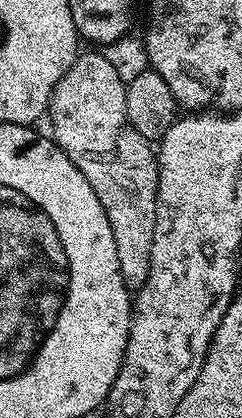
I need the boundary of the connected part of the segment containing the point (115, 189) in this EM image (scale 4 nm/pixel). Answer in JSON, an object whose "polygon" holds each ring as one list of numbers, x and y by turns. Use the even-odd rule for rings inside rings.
{"polygon":[[84,50,73,61,69,73,57,81,51,94,49,120,51,119,50,138,62,149,85,173,85,181,93,185,93,193,97,193,97,201,101,201,101,209,105,209,105,217,109,217,109,225,113,229,113,241,117,241,117,265,121,265,121,277,127,290,134,293,140,291,149,277,151,254,153,253,153,229,155,228,155,210,157,209,157,189,159,188,159,160,154,146,129,121,129,113,125,109,125,93,127,84,121,81,117,69,109,65,109,61,98,50]]}

